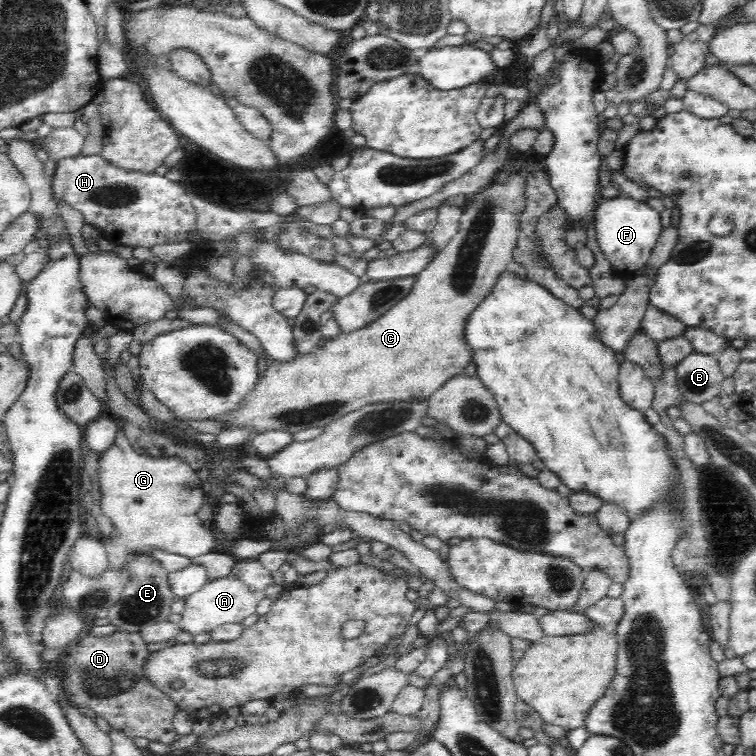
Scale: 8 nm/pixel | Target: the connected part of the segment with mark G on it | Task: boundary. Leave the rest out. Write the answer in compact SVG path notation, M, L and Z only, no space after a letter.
M112 416L117 424L116 442L110 449L106 450L97 466L97 475L100 482L101 492L101 510L106 518L110 519L112 532L109 538L103 538L103 545L107 552L107 559L110 569L119 571L123 568L123 564L127 562L130 554L140 552L150 554L152 550L166 550L172 554L180 554L196 560L203 555L214 552L226 552L231 554L231 548L235 542L242 539L262 538L259 530L263 529L263 524L268 517L276 513L276 489L268 486L265 489L256 489L252 492L258 504L260 515L258 516L242 516L242 528L236 534L228 534L222 532L222 539L217 539L214 532L209 529L209 524L200 521L196 512L203 505L205 492L201 488L202 481L198 477L196 471L184 460L178 457L157 458L147 456L137 452L136 448L130 444L124 435L124 421L120 417Z

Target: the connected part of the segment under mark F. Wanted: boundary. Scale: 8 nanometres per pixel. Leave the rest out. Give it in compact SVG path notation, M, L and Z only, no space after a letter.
M621 194L603 199L594 213L596 241L610 264L621 271L638 271L643 268L663 231L660 213L648 203L636 201Z

